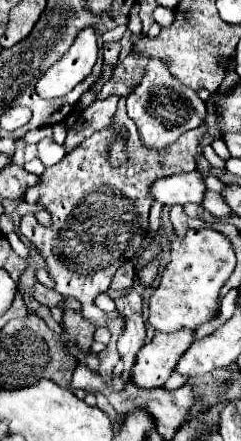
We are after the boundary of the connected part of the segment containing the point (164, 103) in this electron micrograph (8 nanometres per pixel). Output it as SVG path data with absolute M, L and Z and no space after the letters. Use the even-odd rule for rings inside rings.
M158 57L148 59L142 83L126 97L126 109L128 117L138 125L142 143L154 149L164 149L182 133L200 127L208 113L204 101L196 95L196 91L188 89L176 77L172 77L172 73L168 73L168 67Z

